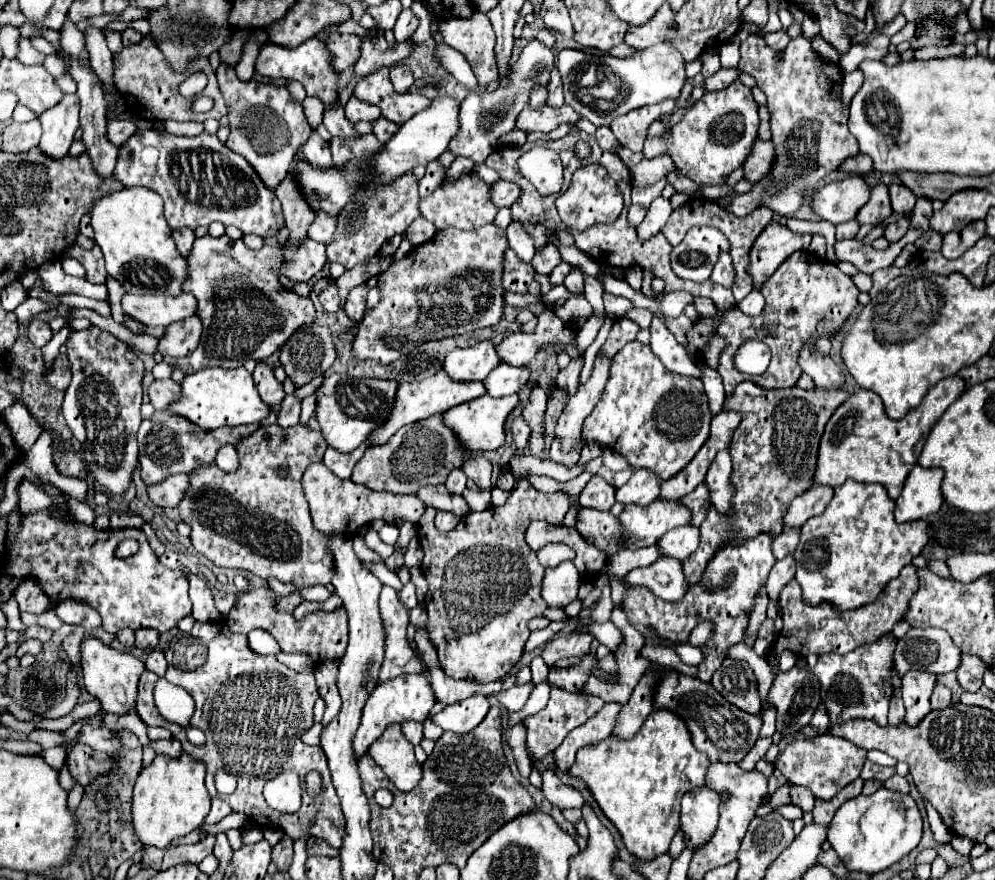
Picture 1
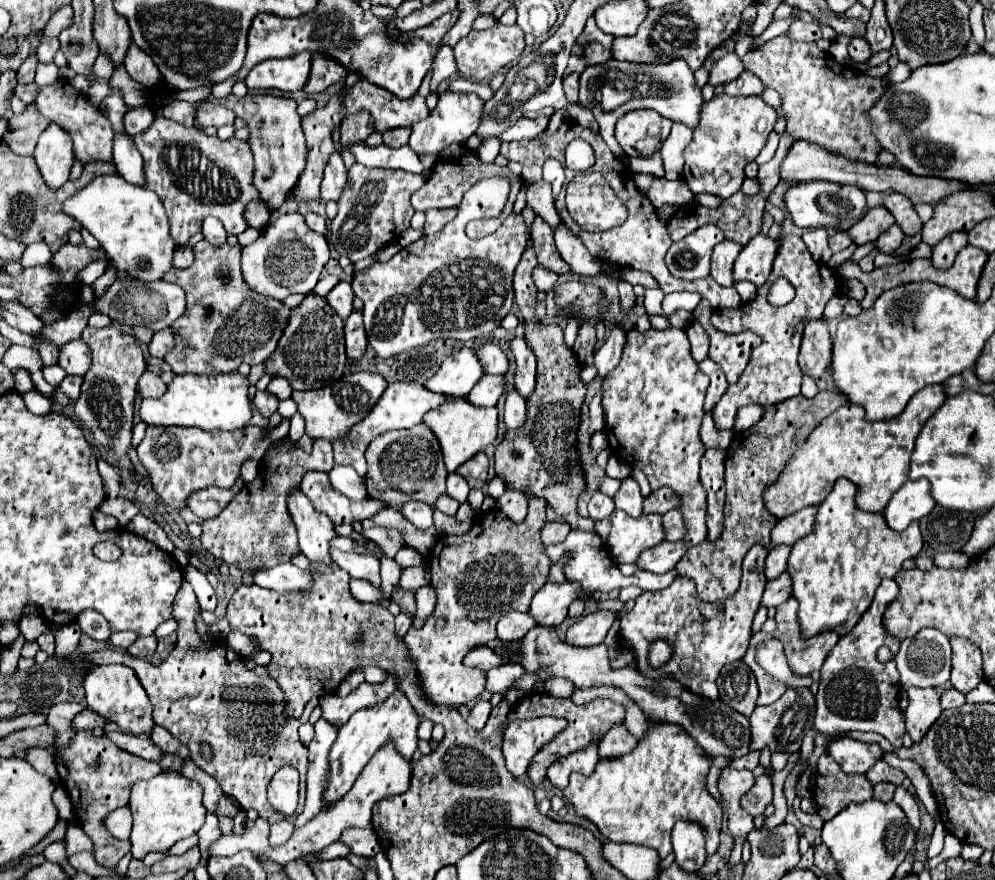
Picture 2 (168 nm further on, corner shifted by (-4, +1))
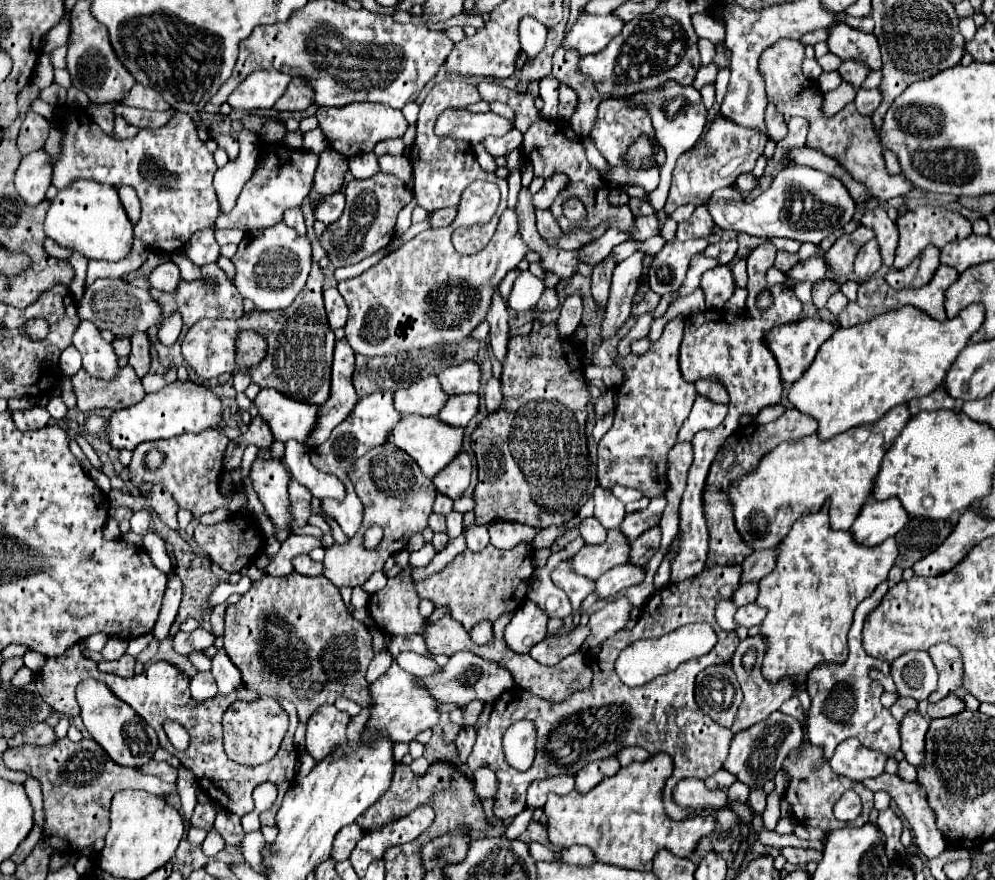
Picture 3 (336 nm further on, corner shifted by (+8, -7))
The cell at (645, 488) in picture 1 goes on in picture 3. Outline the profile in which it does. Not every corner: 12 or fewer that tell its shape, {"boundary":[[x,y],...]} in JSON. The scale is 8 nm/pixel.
{"boundary":[[595,487],[595,517],[617,529],[625,505],[603,487]]}

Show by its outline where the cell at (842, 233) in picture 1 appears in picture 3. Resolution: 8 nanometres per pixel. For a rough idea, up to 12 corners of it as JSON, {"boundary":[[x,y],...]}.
{"boundary":[[817,255],[789,271],[793,281],[823,279],[827,263]]}

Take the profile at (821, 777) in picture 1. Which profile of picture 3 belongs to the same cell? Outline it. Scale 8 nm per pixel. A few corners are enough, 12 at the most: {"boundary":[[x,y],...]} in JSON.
{"boundary":[[857,739],[839,743],[829,765],[853,781],[883,773],[887,757]]}

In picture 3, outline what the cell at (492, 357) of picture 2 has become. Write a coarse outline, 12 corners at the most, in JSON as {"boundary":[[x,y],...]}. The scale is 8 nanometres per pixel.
{"boundary":[[463,361],[441,371],[449,395],[477,393],[481,367]]}

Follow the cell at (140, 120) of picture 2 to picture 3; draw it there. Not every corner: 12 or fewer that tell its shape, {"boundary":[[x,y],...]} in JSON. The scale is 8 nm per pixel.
{"boundary":[[115,117],[113,135],[117,139],[131,139],[139,127]]}

